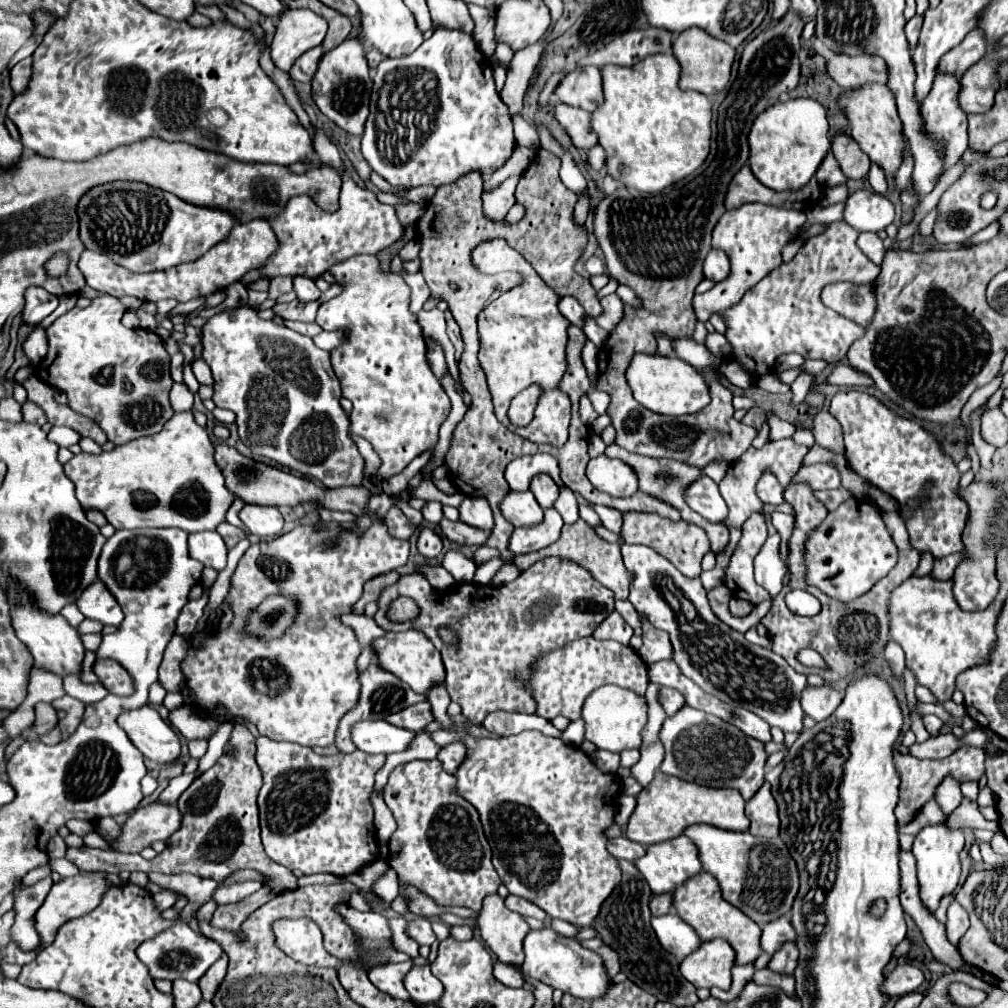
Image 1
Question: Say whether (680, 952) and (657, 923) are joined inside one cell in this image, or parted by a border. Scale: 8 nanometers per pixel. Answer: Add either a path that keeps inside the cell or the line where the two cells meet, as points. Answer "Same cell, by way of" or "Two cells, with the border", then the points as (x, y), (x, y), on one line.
Same cell, by way of (679, 939)

